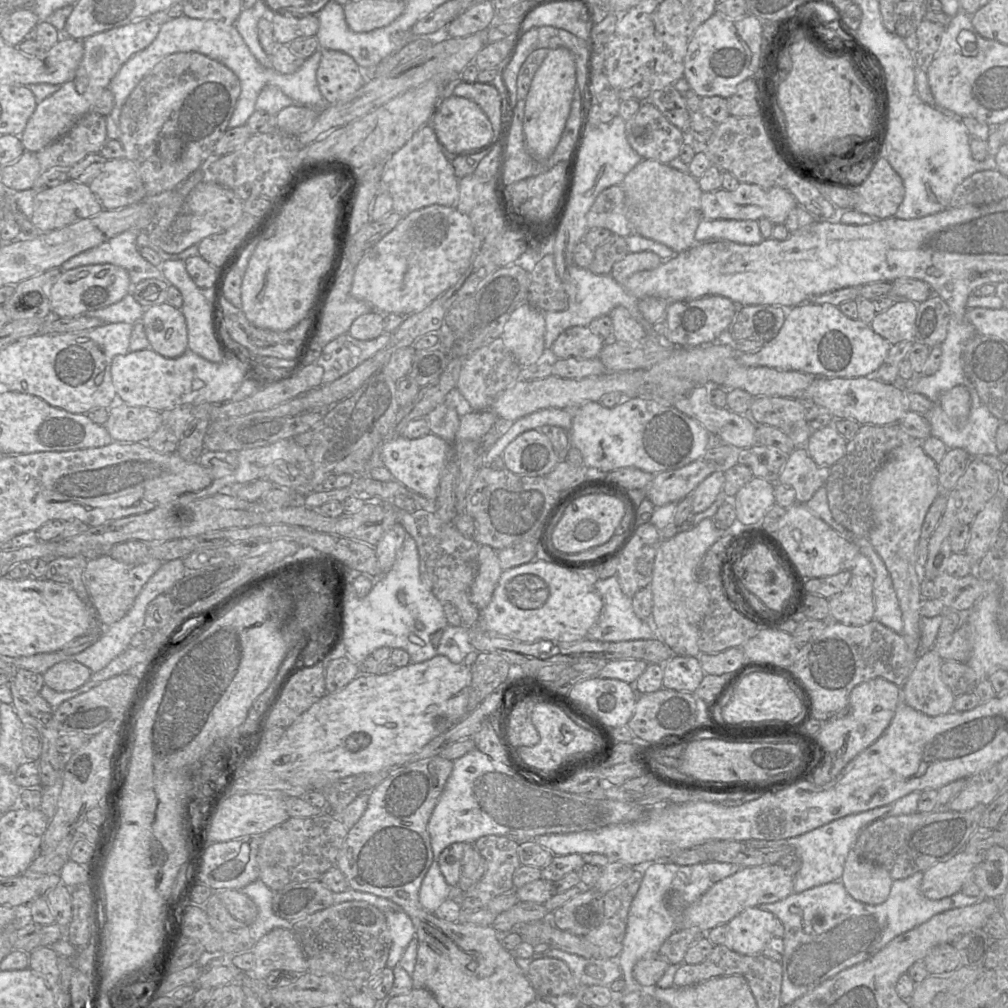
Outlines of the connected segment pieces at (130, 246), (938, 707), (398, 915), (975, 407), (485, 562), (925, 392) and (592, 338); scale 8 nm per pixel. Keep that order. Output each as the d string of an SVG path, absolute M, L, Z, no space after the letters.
M140 220L137 226L70 258L60 268L67 271L80 266L112 264L128 272L132 286L151 278L166 279L157 266L141 256L137 247L137 237L142 234L150 220Z
M933 650L921 652L915 668L902 686L908 706L928 716L953 711L955 696L941 675L944 660Z
M349 890L334 893L335 904L347 901L364 901L384 913L391 936L391 949L386 967L394 968L399 965L408 944L416 936L416 928L404 909L387 898L367 892Z
M970 389L971 407L967 423L958 428L942 408L935 404L934 407L924 414L931 426L931 436L940 439L948 449L961 448L971 456L990 455L998 456L1000 453L996 447L995 437L997 429L1004 422L994 417L988 408L981 402L977 392Z
M480 545L478 572L470 586L470 601L479 611L490 603L502 572L497 551L490 546Z
M965 312L960 320L951 317L946 338L941 343L939 369L928 377L908 379L905 390L921 394L936 403L944 392L962 385L964 381L963 349L976 334L973 325L966 320Z
M573 326L557 337L548 353L551 359L593 359L599 356L605 343L588 326Z

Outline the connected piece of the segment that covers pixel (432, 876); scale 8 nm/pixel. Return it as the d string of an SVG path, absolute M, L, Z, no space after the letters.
M433 860L426 876L424 877L419 898L422 906L431 913L449 897L451 886L446 882L438 860Z

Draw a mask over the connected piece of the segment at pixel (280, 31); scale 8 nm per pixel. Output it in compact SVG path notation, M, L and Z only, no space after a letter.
M272 11L273 35L276 41L287 45L296 39L314 37L319 28L317 15L296 17L283 11Z

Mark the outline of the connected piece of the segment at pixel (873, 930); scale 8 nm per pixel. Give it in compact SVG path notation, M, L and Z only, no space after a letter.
M924 872L893 880L888 899L882 904L869 905L855 900L841 881L816 886L800 893L759 906L774 914L784 925L784 954L781 987L782 1005L792 1004L844 969L863 962L895 937L927 922L947 910L975 905L981 898L961 892L939 900L926 898L920 891Z

